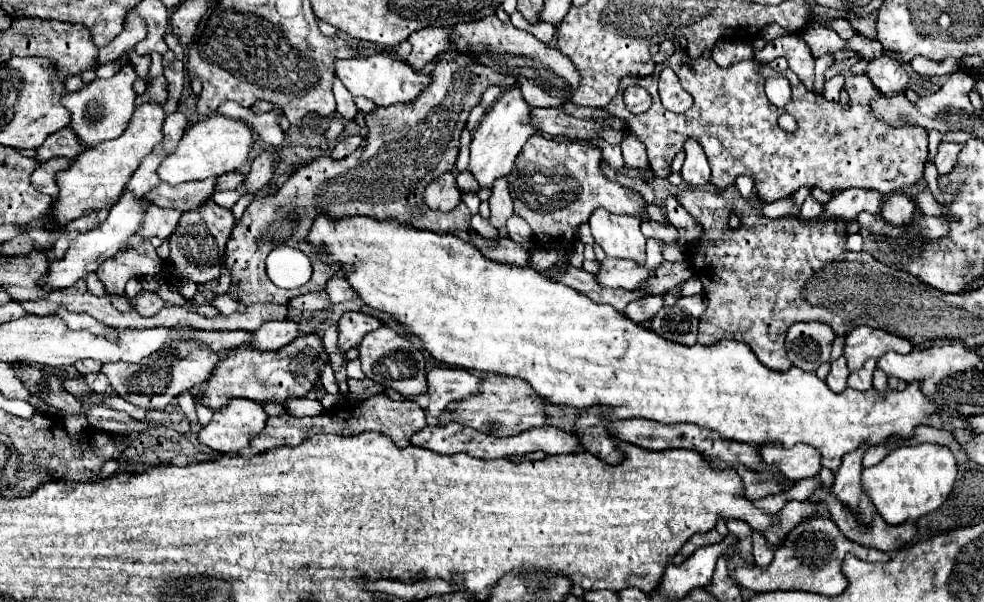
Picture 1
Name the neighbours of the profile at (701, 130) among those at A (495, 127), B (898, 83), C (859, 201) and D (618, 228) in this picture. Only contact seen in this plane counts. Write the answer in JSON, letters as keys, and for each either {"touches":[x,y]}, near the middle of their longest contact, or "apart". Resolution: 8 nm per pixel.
{"A":"apart","B":{"touches":[873,84]},"C":{"touches":[862,188]},"D":"apart"}

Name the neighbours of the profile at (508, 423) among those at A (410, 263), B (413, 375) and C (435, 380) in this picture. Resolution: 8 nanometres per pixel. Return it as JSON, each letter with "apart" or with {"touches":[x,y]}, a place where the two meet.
{"A":{"touches":[521,380]},"B":"apart","C":{"touches":[472,396]}}

